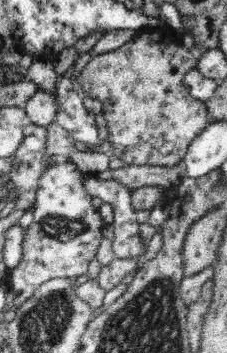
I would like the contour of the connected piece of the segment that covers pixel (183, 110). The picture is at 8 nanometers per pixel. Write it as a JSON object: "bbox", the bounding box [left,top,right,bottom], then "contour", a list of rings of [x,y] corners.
{"bbox":[79,25,209,167],"contour":[[[167,25],[142,29],[135,37],[129,40],[129,42],[123,44],[123,46],[120,46],[111,52],[91,57],[91,60],[89,60],[89,63],[82,71],[79,83],[81,84],[81,89],[83,89],[83,93],[85,93],[85,95],[101,103],[101,106],[103,107],[102,113],[105,118],[105,128],[108,132],[106,141],[111,144],[111,154],[115,156],[115,158],[122,160],[124,164],[126,164],[125,166],[165,167],[178,164],[185,156],[191,142],[193,142],[193,140],[195,140],[195,138],[209,125],[207,107],[205,107],[203,102],[200,102],[191,96],[184,84],[184,77],[187,75],[187,72],[190,72],[195,68],[197,61],[198,54],[196,54],[193,50],[190,51],[185,49],[181,41],[176,37],[175,32]]]}

